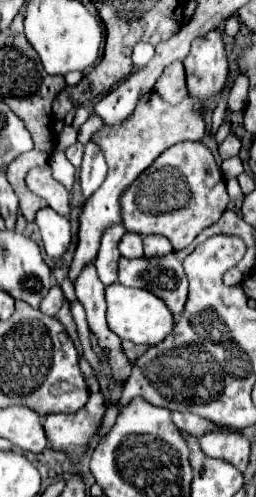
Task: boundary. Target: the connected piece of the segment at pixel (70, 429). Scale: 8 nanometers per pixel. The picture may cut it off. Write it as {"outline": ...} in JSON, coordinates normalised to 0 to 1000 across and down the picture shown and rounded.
{"outline":[[[355,793],[340,813],[285,833],[184,833],[168,841],[184,885],[215,905],[254,905],[301,922],[379,869],[402,829],[402,797]]]}

